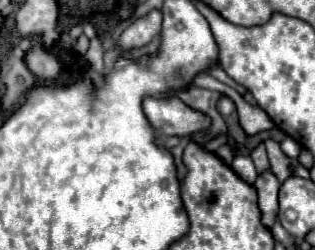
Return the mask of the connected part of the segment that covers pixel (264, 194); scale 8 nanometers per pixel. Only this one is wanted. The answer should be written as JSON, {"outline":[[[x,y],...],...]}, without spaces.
{"outline":[[[267,170],[265,174],[261,174],[253,188],[257,190],[257,198],[259,198],[259,210],[261,210],[261,224],[265,228],[271,230],[273,222],[275,222],[275,214],[277,214],[277,192],[279,192],[279,182],[275,178],[275,174],[271,170]]]}

